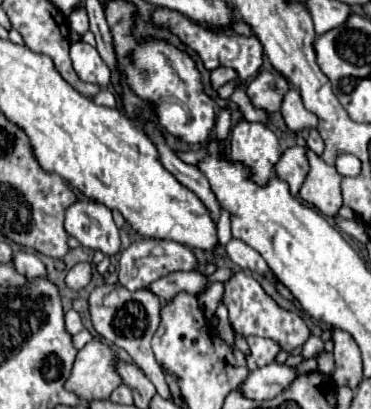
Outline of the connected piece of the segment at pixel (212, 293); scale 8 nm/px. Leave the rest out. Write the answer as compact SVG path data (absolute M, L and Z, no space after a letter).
M212 283L206 293L198 295L198 301L200 301L200 307L204 311L204 315L210 319L214 313L216 313L216 307L218 307L218 301L220 297L224 295L224 283Z

